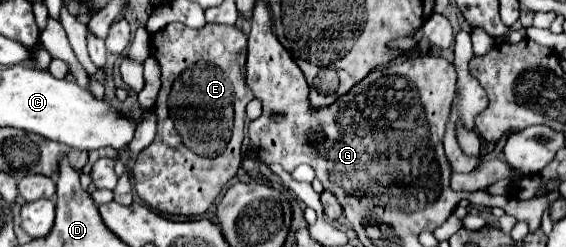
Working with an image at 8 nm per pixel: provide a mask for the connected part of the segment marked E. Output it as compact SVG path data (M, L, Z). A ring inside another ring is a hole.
M169 23L165 29L161 29L159 33L155 33L153 43L151 43L151 55L155 53L155 59L161 63L163 75L163 87L159 91L157 103L153 107L153 113L157 117L157 135L153 139L153 143L149 147L145 147L139 155L137 161L133 165L133 185L135 191L139 195L141 201L145 201L151 209L161 211L161 213L171 213L171 215L201 215L205 213L217 199L217 195L227 187L227 183L237 175L237 169L241 165L241 143L243 143L243 135L245 135L245 105L253 99L251 89L245 85L245 61L247 61L247 37L237 29L237 27L227 27L227 25L213 25L207 23L201 29L191 29L185 27L183 23Z

